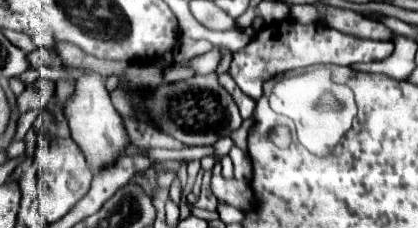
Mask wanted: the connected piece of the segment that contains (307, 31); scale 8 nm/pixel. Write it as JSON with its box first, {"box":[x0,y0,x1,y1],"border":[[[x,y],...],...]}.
{"box":[228,22,394,100],"border":[[[282,22],[270,24],[262,28],[254,40],[250,40],[248,46],[238,50],[232,56],[228,74],[234,78],[238,88],[248,94],[250,98],[258,100],[262,96],[262,84],[286,70],[304,68],[312,64],[338,64],[338,66],[350,66],[358,62],[376,62],[384,60],[394,52],[392,42],[380,42],[380,40],[366,40],[366,38],[352,38],[348,34],[342,34],[334,28],[328,28],[326,24],[300,24],[300,22],[288,22],[286,32],[282,32]]]}

